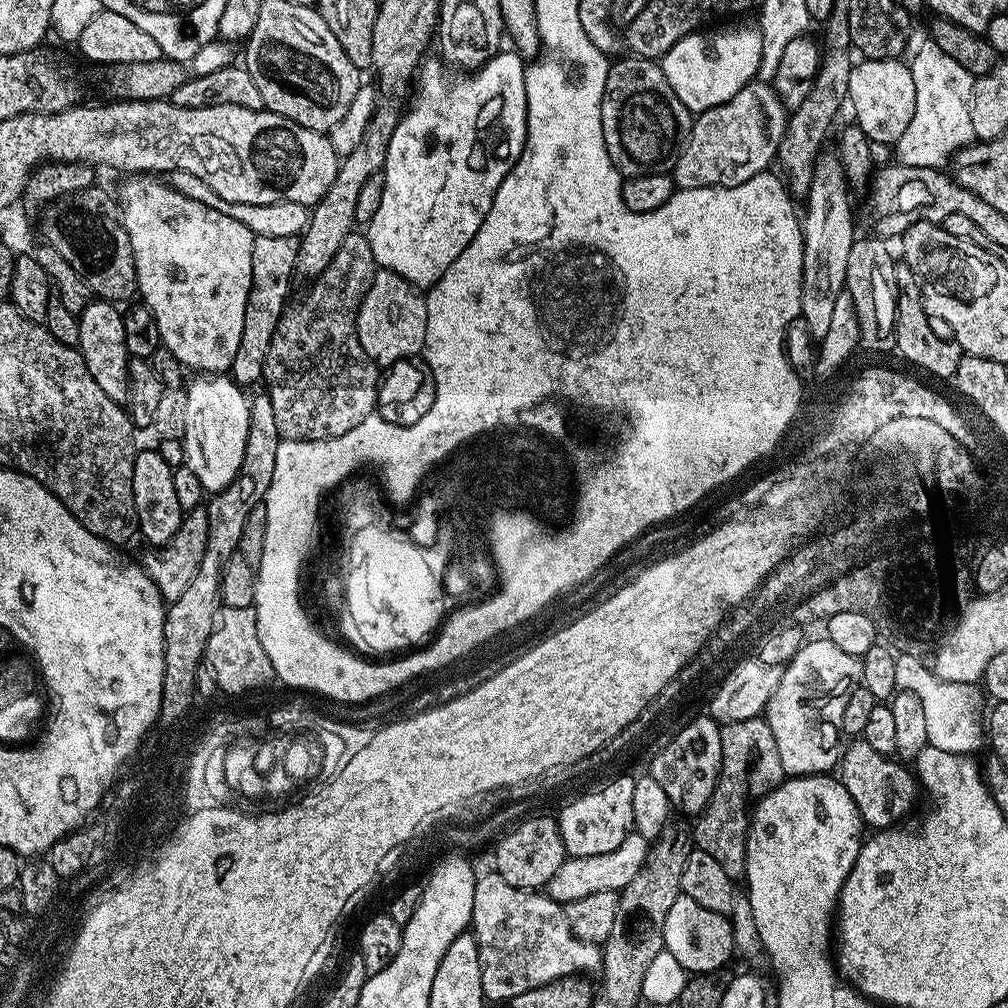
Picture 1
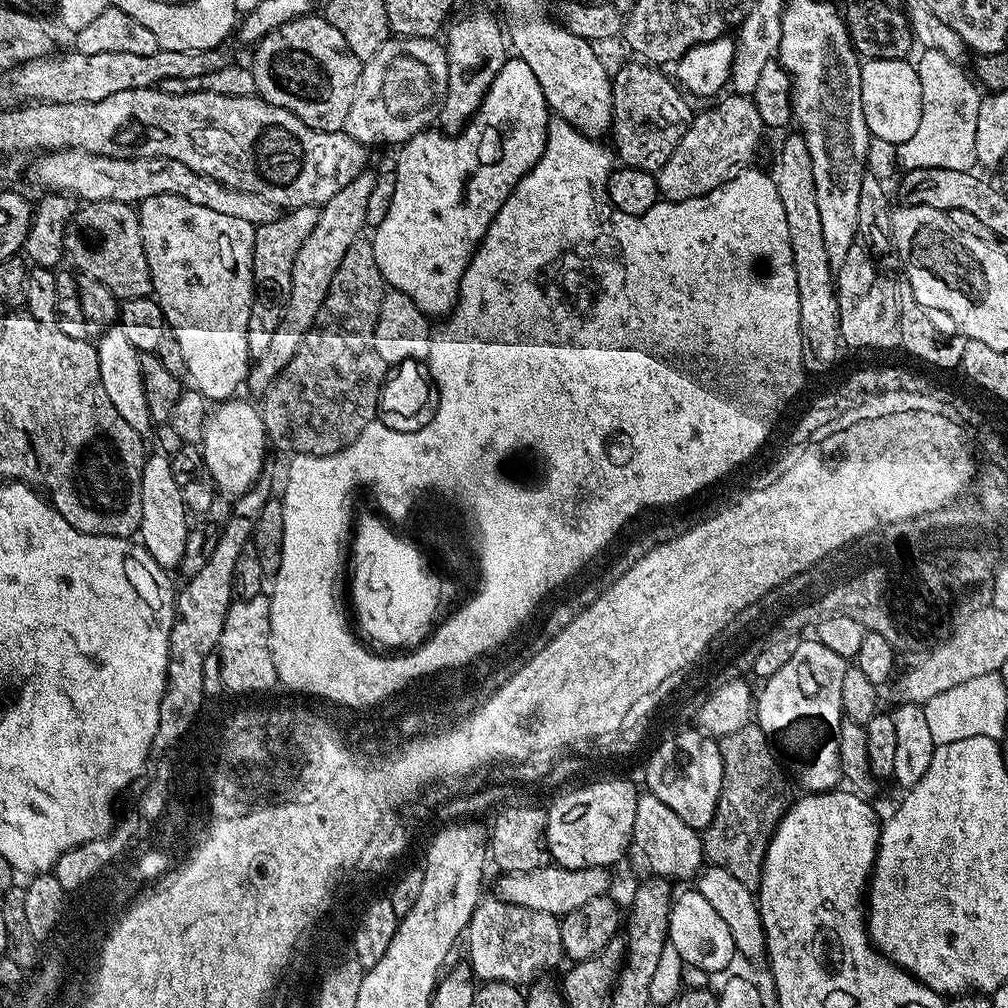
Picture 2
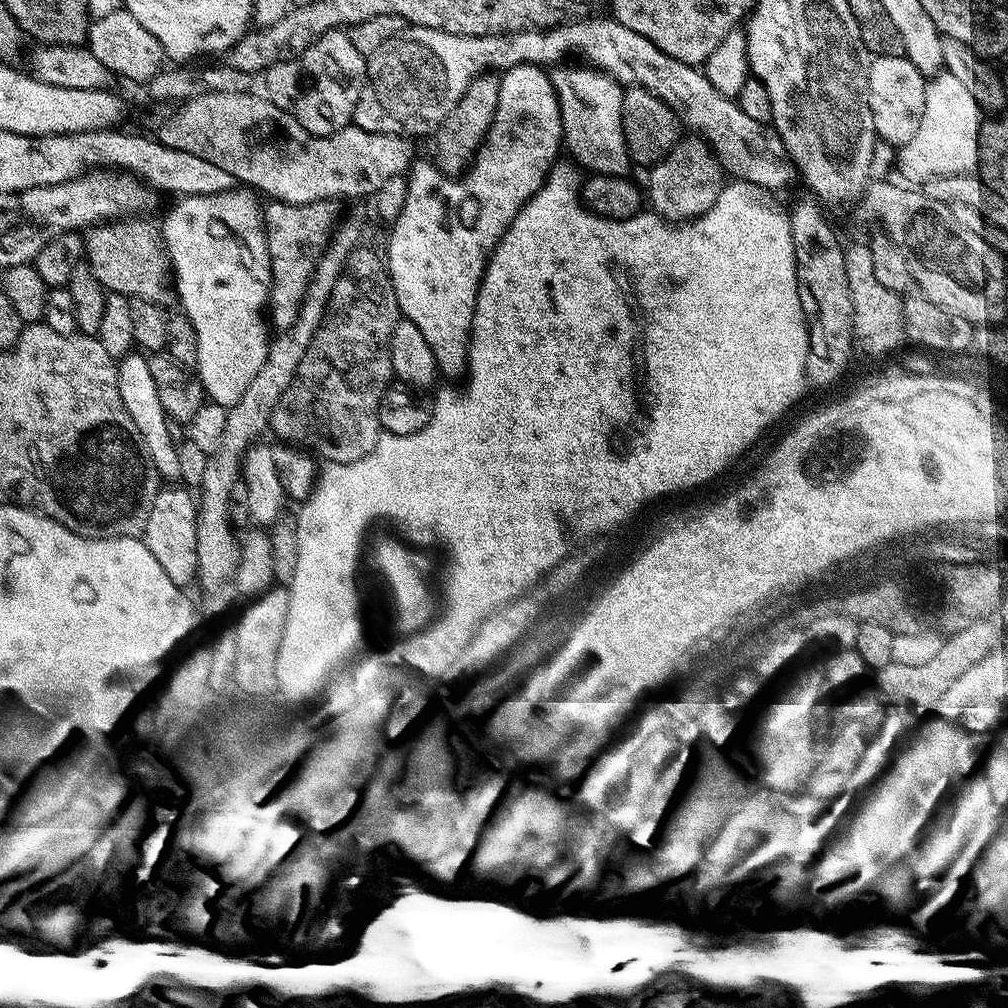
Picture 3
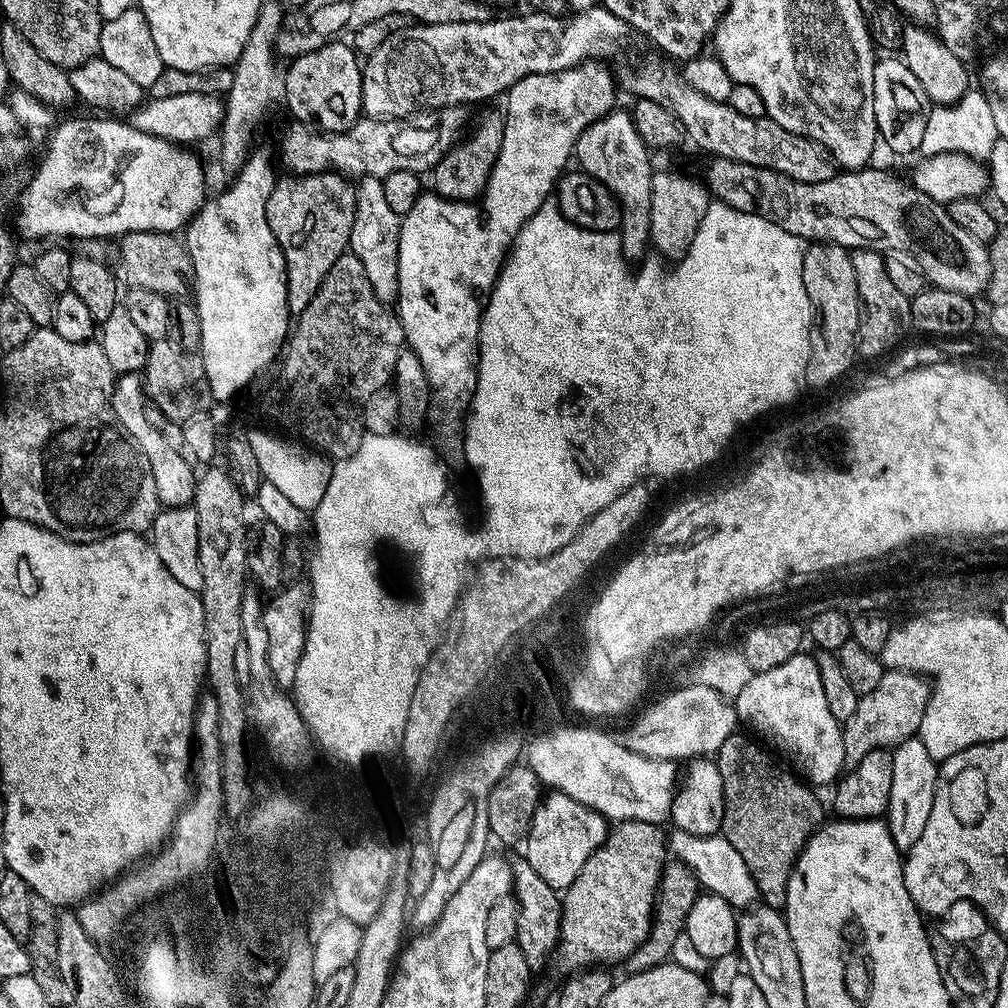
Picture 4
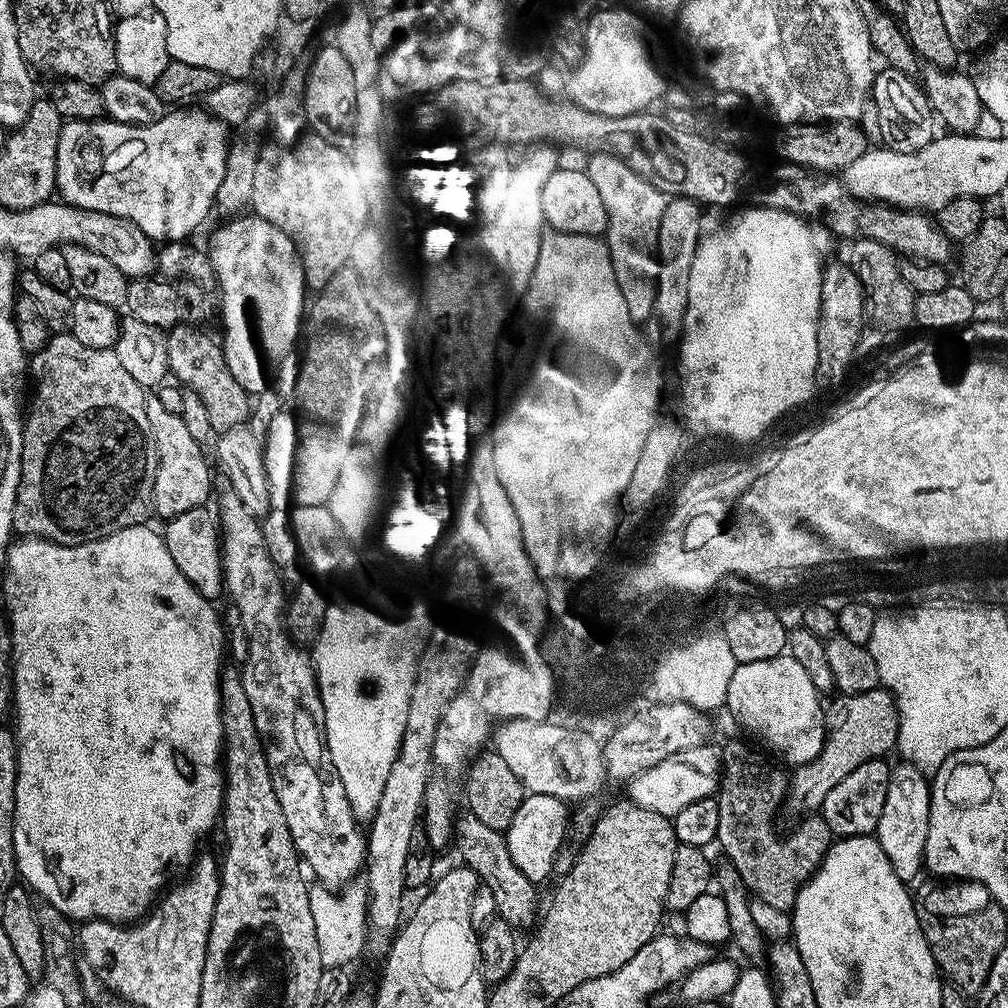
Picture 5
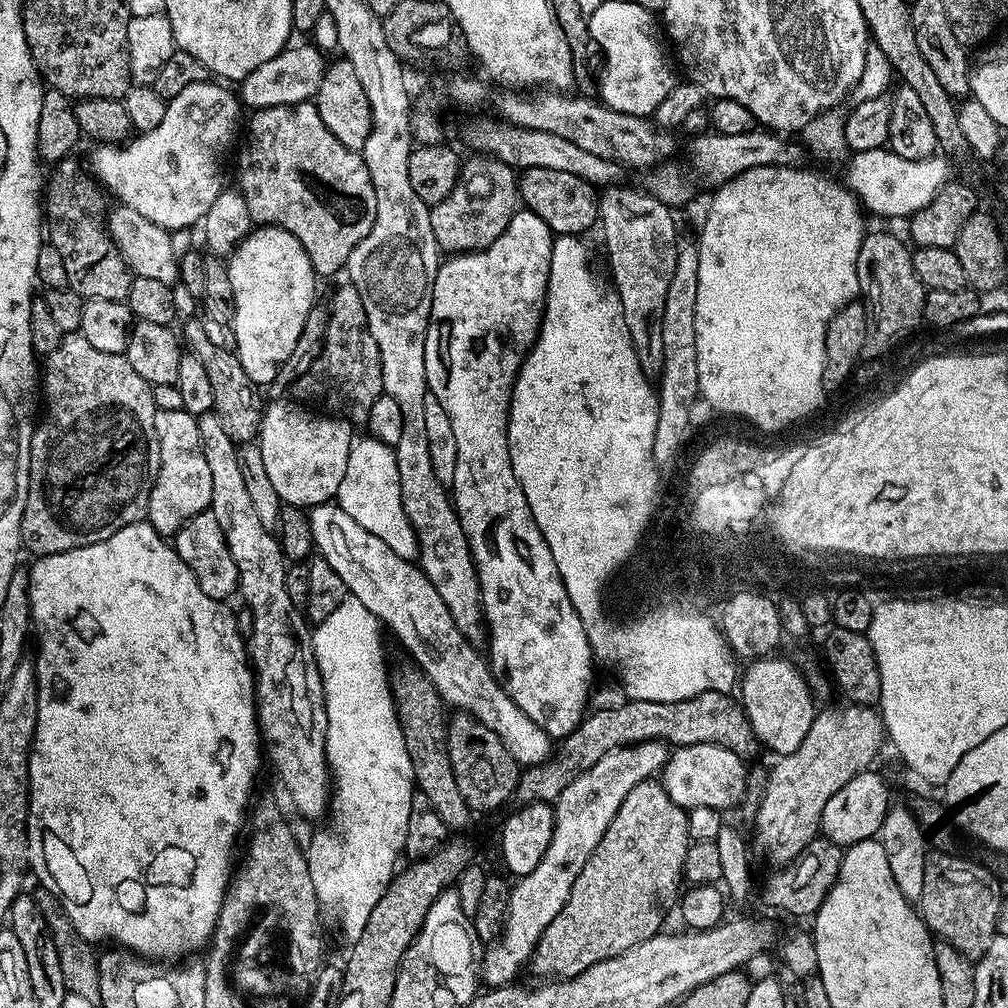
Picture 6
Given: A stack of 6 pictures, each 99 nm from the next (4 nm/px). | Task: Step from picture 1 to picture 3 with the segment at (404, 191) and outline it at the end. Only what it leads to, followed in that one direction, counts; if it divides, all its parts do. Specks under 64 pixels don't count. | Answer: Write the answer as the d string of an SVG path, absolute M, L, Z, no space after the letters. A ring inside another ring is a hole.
M515 64L500 76L496 117L484 147L476 153L468 171L457 177L448 176L435 163L416 162L407 173L406 206L402 206L402 214L390 224L392 233L386 251L388 277L392 279L401 317L422 330L426 346L430 346L436 367L443 375L444 372L448 376L459 372L461 375L467 369L468 342L484 268L510 222L514 222L522 206L548 179L560 148L562 152L563 138L564 126L551 75L538 64Z

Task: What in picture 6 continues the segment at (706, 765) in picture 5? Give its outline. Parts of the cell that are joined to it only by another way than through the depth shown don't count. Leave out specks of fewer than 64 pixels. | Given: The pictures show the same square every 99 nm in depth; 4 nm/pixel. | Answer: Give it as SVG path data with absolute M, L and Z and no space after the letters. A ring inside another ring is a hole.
M717 744L677 747L662 769L662 783L666 794L670 794L670 798L680 808L687 810L710 806L727 810L744 796L744 764L745 761L734 754L734 750L726 750Z

